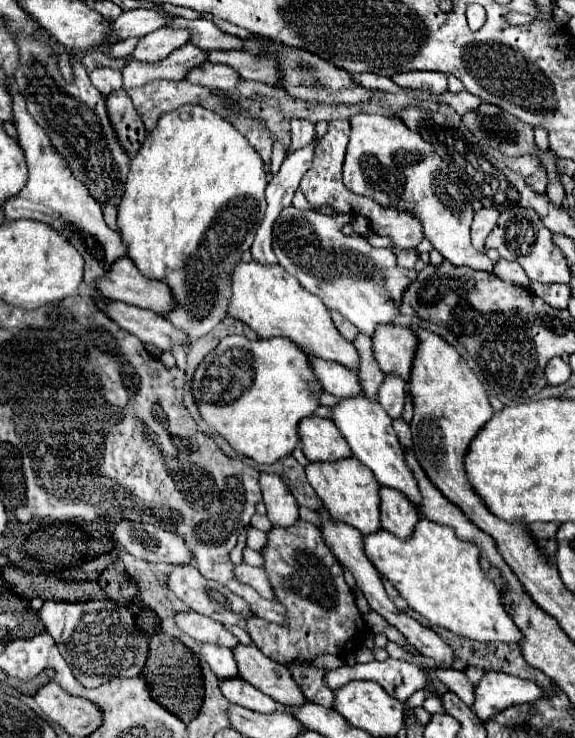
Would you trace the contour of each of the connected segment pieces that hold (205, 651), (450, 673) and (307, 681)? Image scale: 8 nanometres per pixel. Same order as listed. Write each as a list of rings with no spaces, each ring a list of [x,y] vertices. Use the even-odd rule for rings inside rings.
[[[202,644],[202,654],[204,662],[208,662],[208,666],[212,668],[212,672],[218,678],[234,678],[238,676],[238,668],[232,656],[230,648],[222,648],[222,646],[214,646],[214,644]]]
[[[434,668],[434,670],[424,670],[428,684],[432,684],[434,680],[442,682],[450,692],[454,692],[464,704],[472,706],[474,702],[474,688],[466,682],[466,674],[464,672],[456,672],[450,668]]]
[[[294,662],[290,666],[290,670],[292,670],[292,676],[294,676],[296,684],[302,688],[302,694],[306,696],[308,702],[332,708],[334,692],[330,692],[330,690],[326,690],[326,686],[322,686],[322,678],[326,674],[324,668],[314,670],[310,666],[310,662]]]

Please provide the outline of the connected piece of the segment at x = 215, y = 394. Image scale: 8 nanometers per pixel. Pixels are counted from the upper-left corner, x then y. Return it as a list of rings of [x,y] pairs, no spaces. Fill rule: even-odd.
[[[226,336],[200,362],[192,378],[192,396],[196,400],[200,418],[212,428],[212,432],[220,434],[238,456],[246,456],[256,464],[274,464],[296,448],[300,440],[298,422],[314,414],[320,392],[322,388],[318,386],[314,374],[310,374],[308,356],[288,338],[252,342],[244,336]]]

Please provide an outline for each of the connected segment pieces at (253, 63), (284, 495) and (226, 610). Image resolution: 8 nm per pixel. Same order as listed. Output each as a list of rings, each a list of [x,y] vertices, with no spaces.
[[[208,50],[208,62],[232,66],[242,80],[260,80],[274,84],[278,80],[276,62],[270,58],[252,56],[244,50]]]
[[[260,474],[260,488],[264,494],[264,504],[268,518],[274,526],[292,526],[298,520],[298,502],[286,488],[280,476]]]
[[[186,564],[186,566],[172,566],[172,572],[168,574],[168,588],[174,592],[174,596],[178,596],[190,610],[204,614],[224,626],[230,624],[242,624],[246,616],[250,616],[250,610],[246,606],[246,602],[242,602],[242,598],[238,598],[236,594],[232,594],[230,590],[226,590],[226,586],[214,582],[214,580],[206,580],[196,566]]]

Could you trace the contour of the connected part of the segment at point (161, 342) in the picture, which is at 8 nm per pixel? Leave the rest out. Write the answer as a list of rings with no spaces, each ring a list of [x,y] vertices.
[[[94,300],[100,310],[114,322],[118,322],[120,328],[128,330],[130,334],[138,336],[144,344],[154,344],[160,350],[170,350],[170,346],[178,340],[184,340],[184,334],[176,330],[166,318],[152,310],[144,310],[138,306],[130,306],[124,302],[114,300]]]

